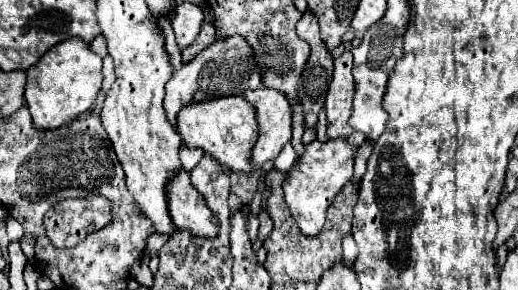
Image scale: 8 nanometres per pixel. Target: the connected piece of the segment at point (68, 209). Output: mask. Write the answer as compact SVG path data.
M104 195L64 199L44 215L46 235L54 247L74 247L84 235L106 227L112 221L112 203Z

